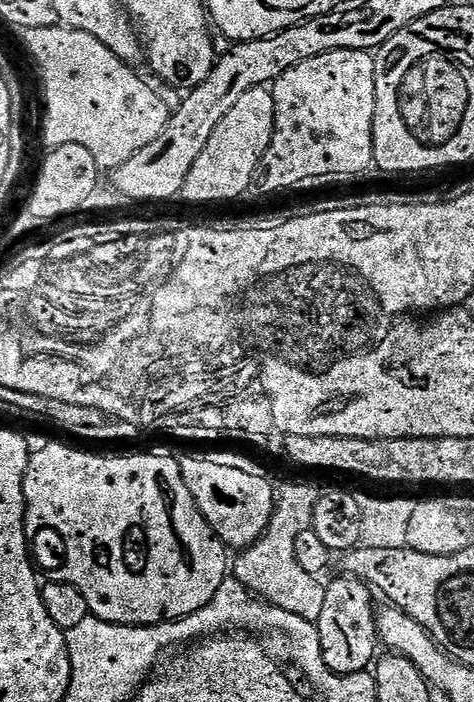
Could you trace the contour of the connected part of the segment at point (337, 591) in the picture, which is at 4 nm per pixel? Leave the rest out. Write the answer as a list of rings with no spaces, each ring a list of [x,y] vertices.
[[[343,579],[327,585],[326,606],[322,606],[322,614],[315,625],[320,632],[326,666],[340,676],[349,676],[365,671],[377,659],[378,612],[372,609],[373,589],[361,580]]]

